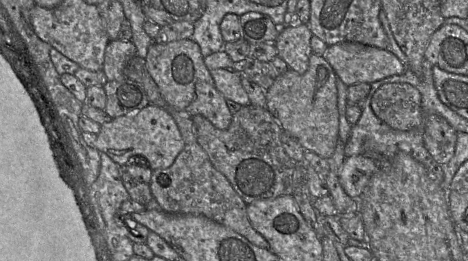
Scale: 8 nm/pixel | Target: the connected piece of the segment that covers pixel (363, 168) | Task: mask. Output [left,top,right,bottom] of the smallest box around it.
[339,154,378,200]

